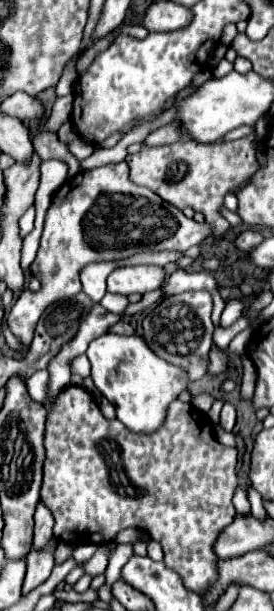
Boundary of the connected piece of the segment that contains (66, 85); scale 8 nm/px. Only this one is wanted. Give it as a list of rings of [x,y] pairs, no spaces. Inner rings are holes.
[[[75,56],[75,60],[65,68],[65,72],[63,72],[63,76],[61,76],[59,84],[55,86],[55,94],[57,94],[57,98],[67,96],[67,94],[71,94],[71,92],[73,92],[73,84],[75,84],[75,80],[77,80],[77,72],[75,72],[77,58],[79,58],[79,56]]]

